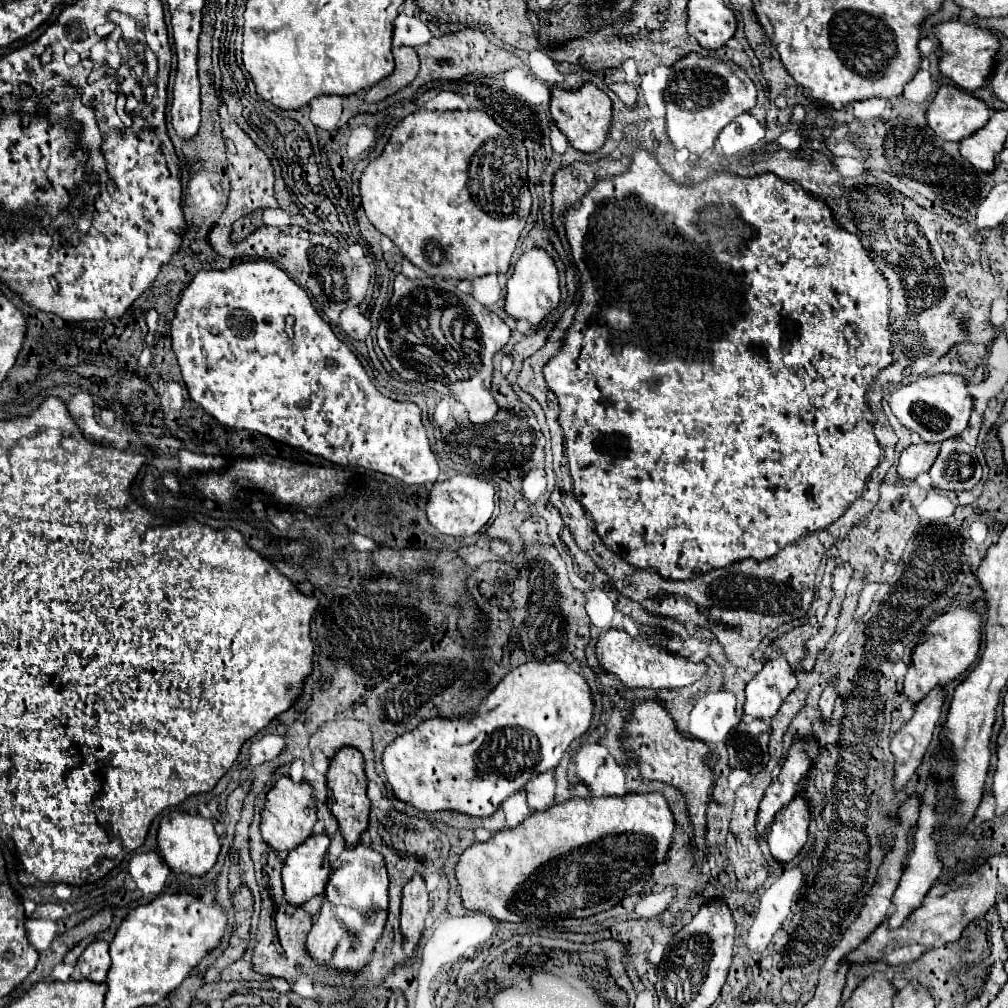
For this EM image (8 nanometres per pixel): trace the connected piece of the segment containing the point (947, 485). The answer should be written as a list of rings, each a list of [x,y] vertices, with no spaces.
[[[978,414],[970,416],[968,430],[960,436],[942,442],[940,454],[930,468],[934,486],[944,490],[972,490],[982,476],[982,466],[976,460],[976,438],[982,418]]]

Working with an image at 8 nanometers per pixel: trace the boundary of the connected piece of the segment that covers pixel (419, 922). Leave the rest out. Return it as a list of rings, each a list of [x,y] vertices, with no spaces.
[[[414,876],[402,890],[402,920],[400,920],[400,932],[402,932],[402,946],[408,958],[414,956],[414,950],[418,946],[418,940],[424,930],[424,920],[430,912],[428,902],[428,890],[422,876]]]

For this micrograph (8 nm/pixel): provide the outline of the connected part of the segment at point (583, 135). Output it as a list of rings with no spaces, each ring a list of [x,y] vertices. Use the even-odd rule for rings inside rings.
[[[584,84],[580,90],[552,88],[550,114],[552,114],[558,130],[568,138],[570,146],[580,152],[586,152],[586,154],[594,154],[604,146],[610,126],[612,126],[612,102],[594,84]]]

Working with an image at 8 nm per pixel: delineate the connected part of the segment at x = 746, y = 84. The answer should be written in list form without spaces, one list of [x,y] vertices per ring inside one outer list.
[[[690,52],[672,64],[674,78],[666,88],[666,130],[674,148],[686,148],[700,156],[714,146],[720,130],[730,124],[738,114],[756,106],[756,86],[750,76],[730,60],[706,58]]]

